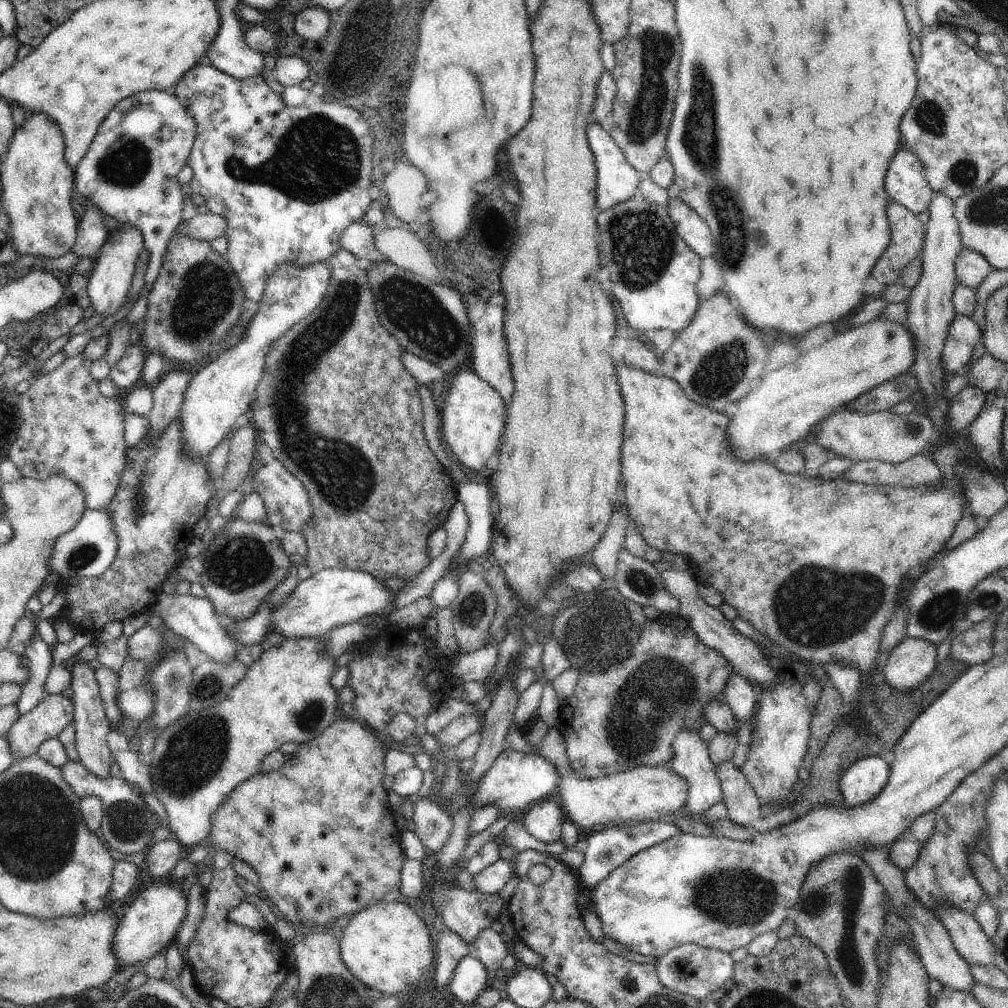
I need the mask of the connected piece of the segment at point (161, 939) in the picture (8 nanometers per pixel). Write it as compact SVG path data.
M155 882L139 895L127 908L128 911L117 924L117 931L111 940L111 955L117 961L117 970L126 970L138 962L145 964L155 954L163 952L174 939L186 918L186 895L176 884Z

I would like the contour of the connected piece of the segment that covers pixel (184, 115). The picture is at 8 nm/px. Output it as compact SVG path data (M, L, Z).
M144 91L121 100L102 122L86 156L75 168L74 192L90 197L105 214L118 222L130 223L142 232L144 247L148 252L148 264L144 274L141 295L127 316L113 323L108 332L125 327L140 327L147 313L147 298L153 288L162 261L167 252L167 244L176 234L183 211L183 194L176 176L187 164L196 136L196 121L187 108L176 98L174 91Z

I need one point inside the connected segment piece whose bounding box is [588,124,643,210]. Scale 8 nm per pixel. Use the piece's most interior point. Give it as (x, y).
(618, 180)

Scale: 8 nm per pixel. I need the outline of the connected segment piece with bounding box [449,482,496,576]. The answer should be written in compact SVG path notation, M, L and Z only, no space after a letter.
M486 482L456 484L457 500L464 504L469 524L462 546L449 560L449 570L458 576L472 560L482 560L492 549L496 518L490 513L494 493L488 485Z

